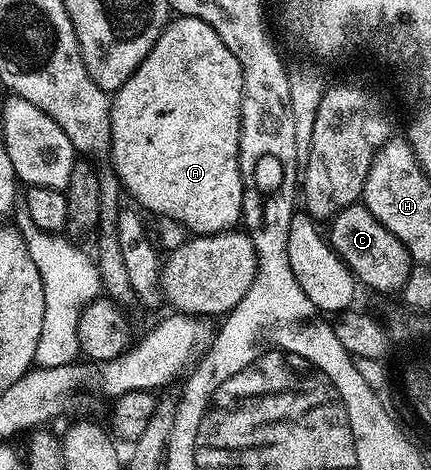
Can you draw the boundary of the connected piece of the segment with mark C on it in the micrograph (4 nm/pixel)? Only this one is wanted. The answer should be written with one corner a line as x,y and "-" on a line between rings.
363,202
346,206
339,214
333,216
327,229
326,239
338,255
344,259
344,265
351,270
361,285
373,288
376,292
399,293
410,275
413,258
406,246
370,210

